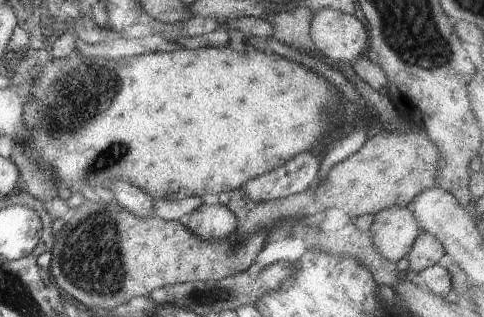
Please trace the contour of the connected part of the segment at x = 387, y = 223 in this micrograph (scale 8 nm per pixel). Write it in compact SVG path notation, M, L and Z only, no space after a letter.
M392 206L375 214L369 231L372 242L380 255L396 263L409 255L412 244L421 234L421 225L410 206Z

